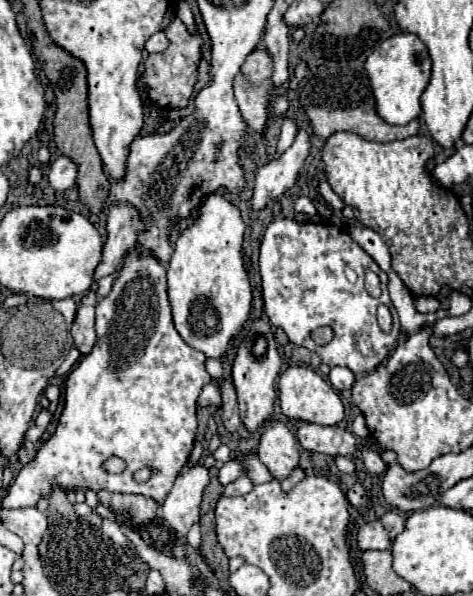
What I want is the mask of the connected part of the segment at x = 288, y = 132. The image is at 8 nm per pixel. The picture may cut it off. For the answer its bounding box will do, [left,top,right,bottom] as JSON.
[274,117,298,161]

